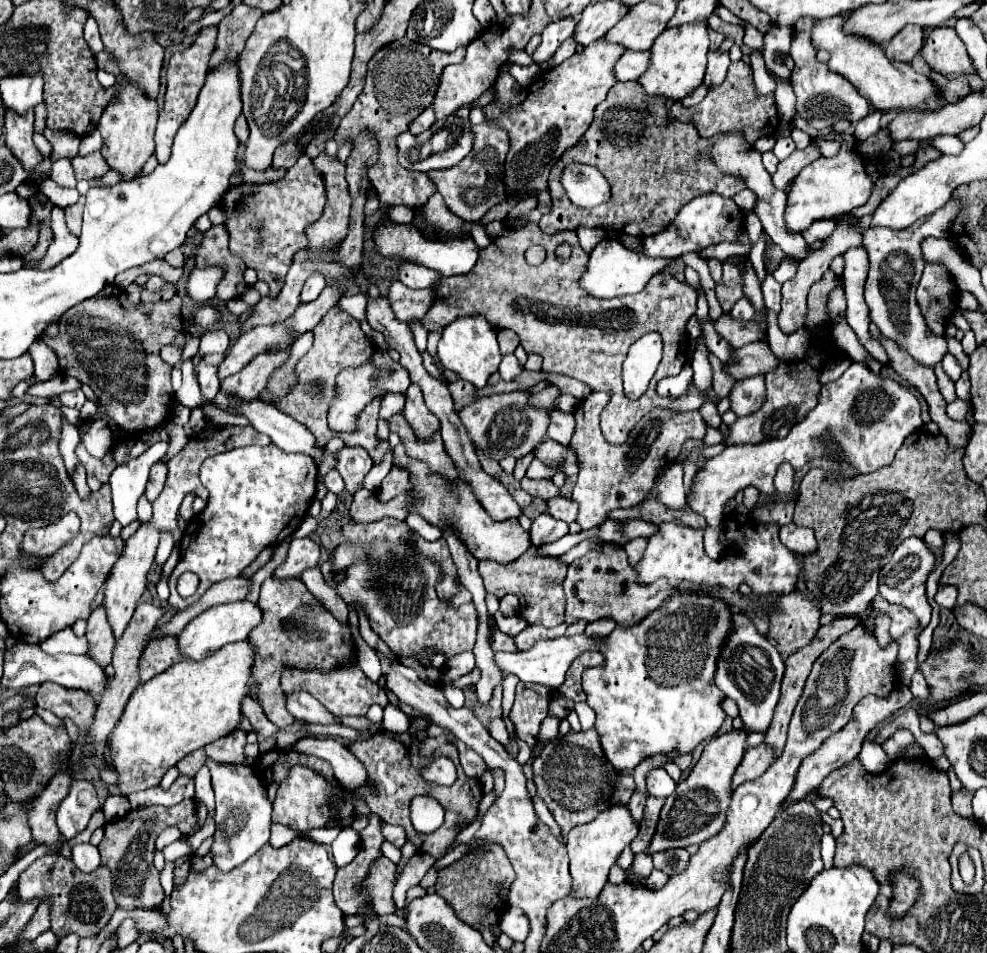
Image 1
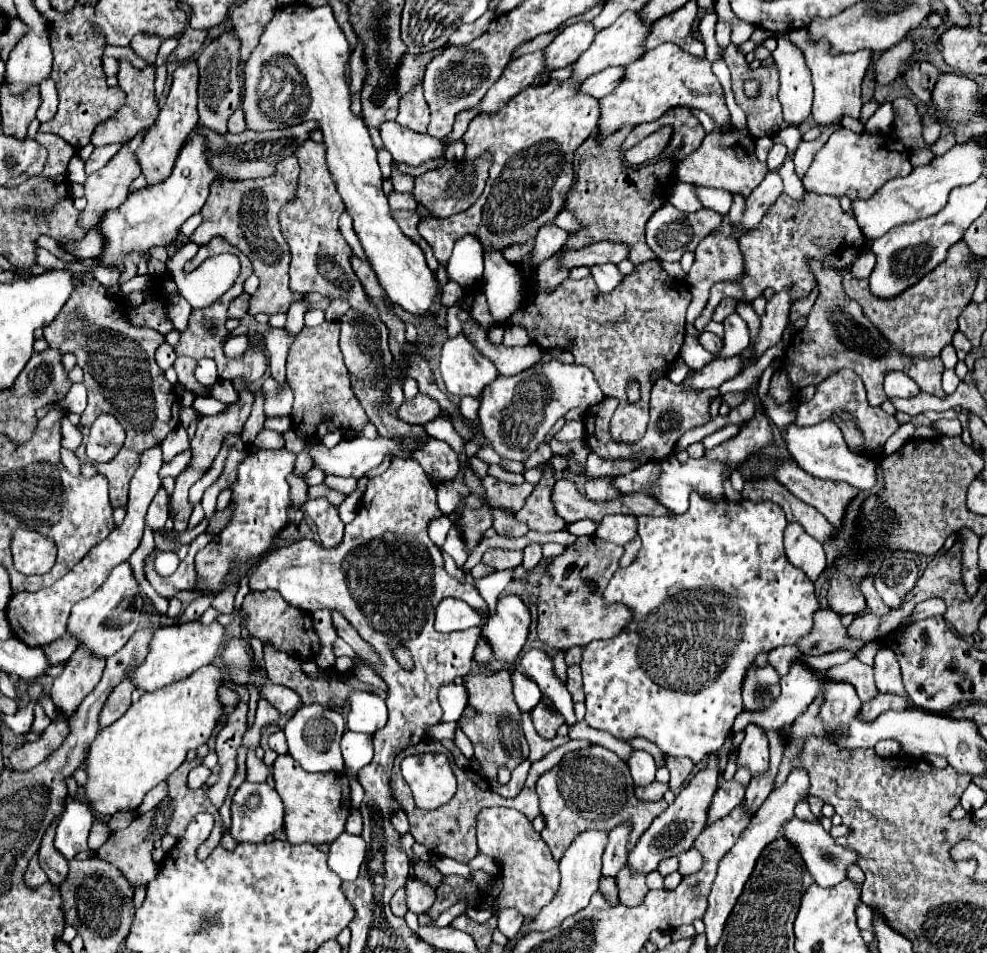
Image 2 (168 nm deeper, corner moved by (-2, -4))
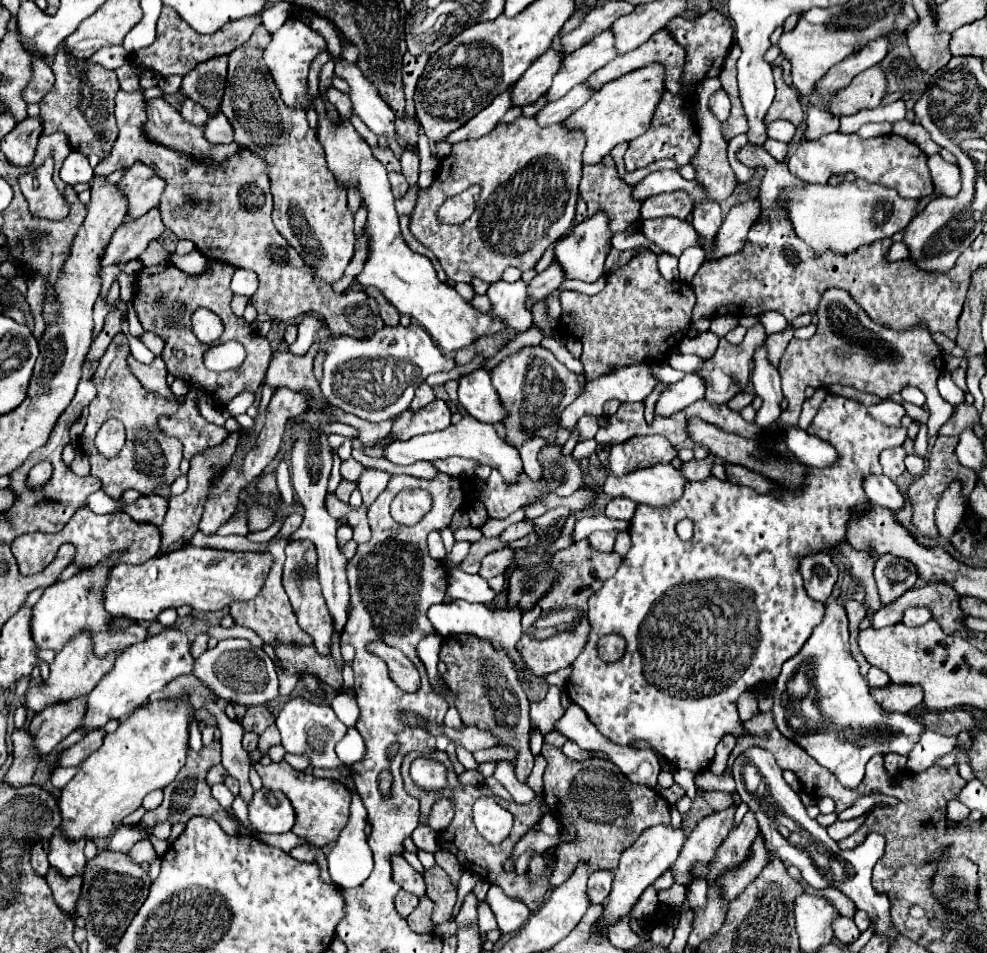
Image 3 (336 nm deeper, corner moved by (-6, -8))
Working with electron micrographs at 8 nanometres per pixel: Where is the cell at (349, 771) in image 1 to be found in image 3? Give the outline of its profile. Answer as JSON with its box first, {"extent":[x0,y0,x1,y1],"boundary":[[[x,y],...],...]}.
{"extent":[412,826,440,852],"boundary":[[[422,826],[420,830],[414,830],[412,832],[412,842],[420,850],[426,850],[426,852],[436,852],[440,848],[438,846],[438,834],[432,832],[432,828],[428,828],[428,826]]]}

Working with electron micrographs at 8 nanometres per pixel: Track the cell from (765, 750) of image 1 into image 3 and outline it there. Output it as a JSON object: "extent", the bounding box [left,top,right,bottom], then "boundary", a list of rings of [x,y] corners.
{"extent":[672,804,738,886],"boundary":[[[732,804],[730,808],[712,812],[694,826],[678,860],[672,866],[672,872],[674,872],[678,884],[686,886],[690,882],[690,866],[694,862],[710,862],[712,860],[716,848],[722,844],[722,840],[728,836],[728,832],[734,826],[736,808],[738,806]]]}

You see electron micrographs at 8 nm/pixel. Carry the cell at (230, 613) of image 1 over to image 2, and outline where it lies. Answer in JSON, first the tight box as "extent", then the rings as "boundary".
{"extent":[128,622,224,692],"boundary":[[[184,622],[158,628],[150,640],[146,658],[128,672],[128,680],[144,692],[154,692],[166,684],[182,680],[198,668],[214,662],[214,658],[220,654],[220,648],[224,646],[224,638],[224,628],[216,622],[210,626],[202,626],[200,622]]]}

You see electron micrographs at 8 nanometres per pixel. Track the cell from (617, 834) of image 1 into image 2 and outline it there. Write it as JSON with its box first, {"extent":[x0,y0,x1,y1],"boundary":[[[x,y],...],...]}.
{"extent":[526,830,608,934],"boundary":[[[588,830],[584,834],[580,834],[570,848],[564,852],[562,860],[560,860],[560,888],[556,890],[556,896],[552,898],[550,904],[546,904],[542,908],[542,912],[538,916],[534,916],[528,926],[526,926],[526,934],[528,932],[548,932],[558,928],[564,918],[584,910],[588,906],[590,896],[598,890],[598,880],[600,880],[600,868],[602,868],[602,854],[604,848],[608,844],[608,834],[606,832],[596,832],[596,830]]]}

